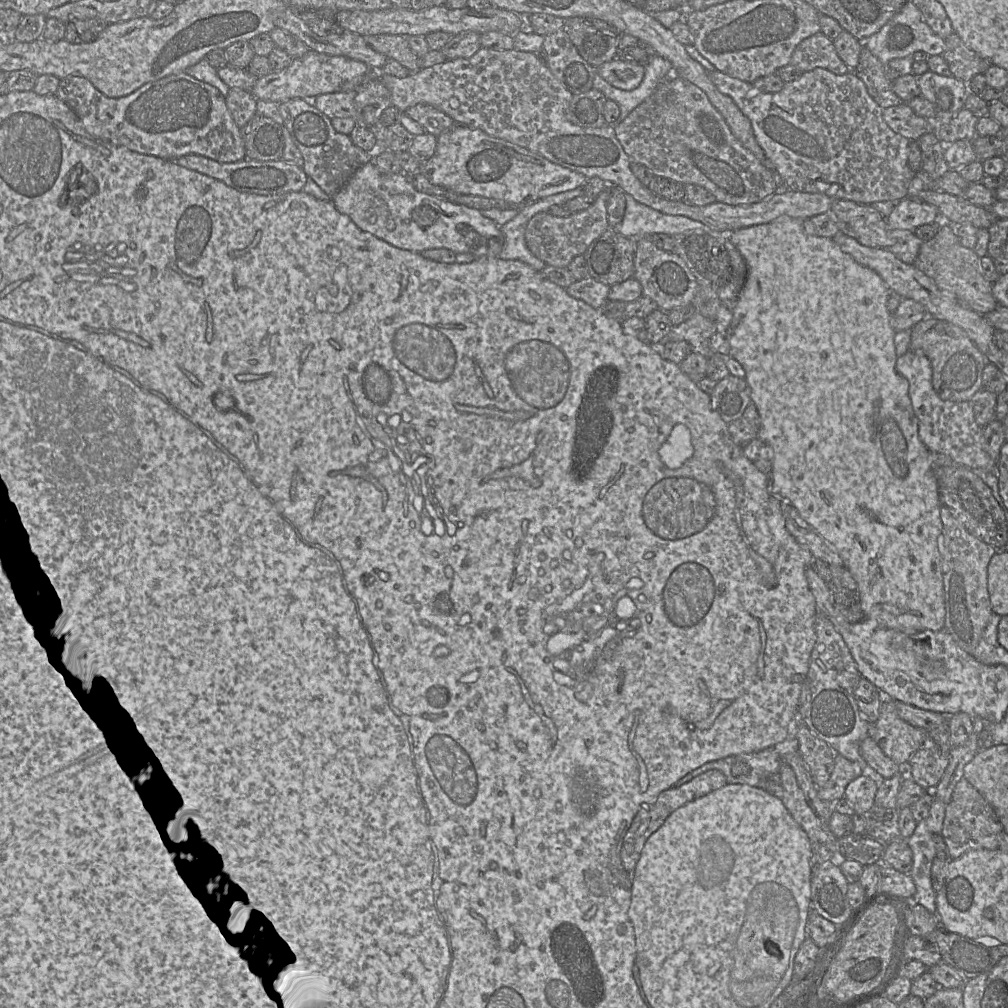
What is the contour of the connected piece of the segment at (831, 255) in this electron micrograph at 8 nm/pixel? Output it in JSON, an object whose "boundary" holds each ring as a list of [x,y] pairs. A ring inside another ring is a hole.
{"boundary":[[[781,215],[772,222],[741,228],[728,234],[728,239],[747,265],[746,280],[732,309],[732,321],[726,330],[731,346],[730,356],[745,370],[751,399],[760,416],[758,438],[768,444],[772,451],[771,493],[793,506],[807,523],[835,546],[843,560],[843,566],[857,582],[859,600],[866,618],[874,619],[882,627],[905,632],[940,631],[945,629],[946,613],[938,548],[943,529],[941,502],[934,455],[919,438],[918,419],[909,397],[909,383],[896,371],[896,332],[891,325],[892,315],[887,309],[891,290],[875,271],[843,252],[833,239],[807,234],[803,223],[804,220]]]}

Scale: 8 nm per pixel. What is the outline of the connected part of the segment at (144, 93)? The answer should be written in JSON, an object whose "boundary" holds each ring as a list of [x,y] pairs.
{"boundary":[[[186,72],[151,81],[133,93],[112,98],[82,76],[61,79],[55,96],[79,118],[94,138],[116,147],[166,160],[197,154],[218,162],[236,162],[246,157],[240,128],[220,91]]]}

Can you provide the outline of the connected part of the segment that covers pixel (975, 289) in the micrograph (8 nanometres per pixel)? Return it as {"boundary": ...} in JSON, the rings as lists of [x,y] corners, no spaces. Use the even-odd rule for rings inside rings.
{"boundary":[[[941,222],[937,234],[922,243],[913,265],[930,277],[940,289],[953,294],[963,305],[981,315],[986,315],[995,310],[999,304],[992,294],[993,284],[981,274],[979,260],[972,249],[961,245],[955,226]]]}

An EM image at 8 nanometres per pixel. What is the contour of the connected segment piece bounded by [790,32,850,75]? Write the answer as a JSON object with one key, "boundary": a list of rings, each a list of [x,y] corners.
{"boundary":[[[822,32],[802,40],[796,46],[790,64],[803,72],[818,67],[827,69],[837,75],[850,72],[850,68],[837,54],[833,41]]]}

